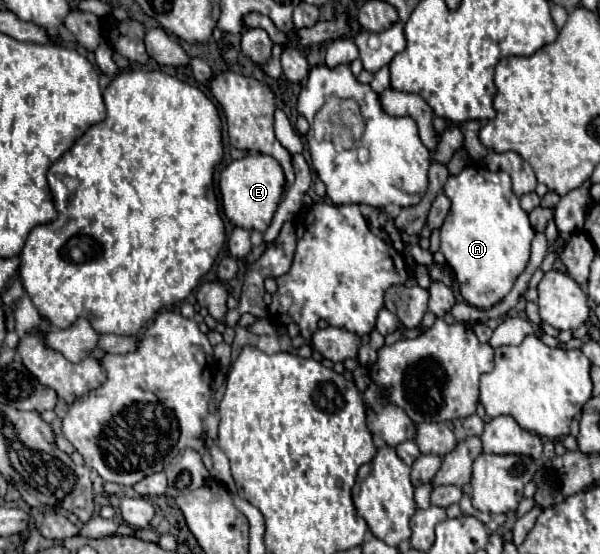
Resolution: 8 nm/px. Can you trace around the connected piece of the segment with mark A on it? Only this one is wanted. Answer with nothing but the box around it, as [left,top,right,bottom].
[440,166,534,310]

